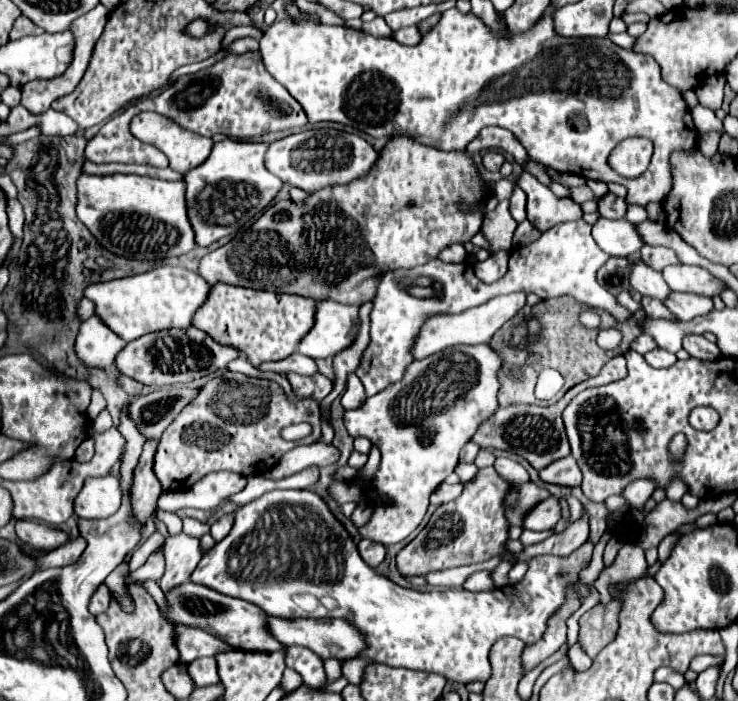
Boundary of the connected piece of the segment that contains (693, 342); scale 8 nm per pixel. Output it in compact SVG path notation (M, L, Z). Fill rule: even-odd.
M686 335L684 337L684 349L696 357L696 359L704 359L704 361L714 361L718 357L722 357L720 349L716 343L710 343L708 339L704 339L702 335Z

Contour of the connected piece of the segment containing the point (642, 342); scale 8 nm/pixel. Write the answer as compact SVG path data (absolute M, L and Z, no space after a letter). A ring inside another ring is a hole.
M646 333L640 335L640 337L632 343L632 349L638 351L638 353L642 353L642 355L648 353L648 351L652 351L652 349L656 349L656 347L658 347L658 343L654 341L654 337L652 337L652 335L646 335Z

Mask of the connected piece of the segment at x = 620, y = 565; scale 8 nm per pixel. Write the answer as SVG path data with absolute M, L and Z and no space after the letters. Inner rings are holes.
M626 541L624 547L620 549L614 565L606 567L600 577L594 581L596 591L600 593L600 605L606 605L612 601L610 597L610 587L618 581L624 579L634 579L642 577L646 573L646 559L644 559L644 549L640 547L638 541Z

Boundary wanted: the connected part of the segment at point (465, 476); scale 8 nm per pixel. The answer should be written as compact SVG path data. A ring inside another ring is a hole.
M458 463L454 471L458 473L460 481L462 481L462 483L466 483L466 481L470 481L470 479L474 479L474 477L476 477L478 467L476 467L474 463Z

